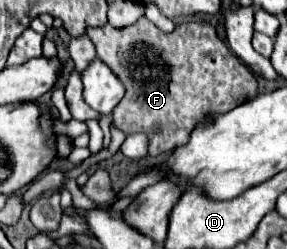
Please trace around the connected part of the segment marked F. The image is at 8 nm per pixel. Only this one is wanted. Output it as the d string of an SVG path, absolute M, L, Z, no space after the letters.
M141 16L135 24L125 28L111 28L107 22L101 28L89 28L89 40L97 48L97 56L113 70L113 74L125 86L125 96L113 110L113 124L125 134L143 132L149 138L149 154L159 156L171 152L189 140L189 134L199 120L209 112L227 112L245 100L257 96L255 74L231 54L229 46L217 36L211 22L183 22L177 24L171 34L159 30L147 16Z

